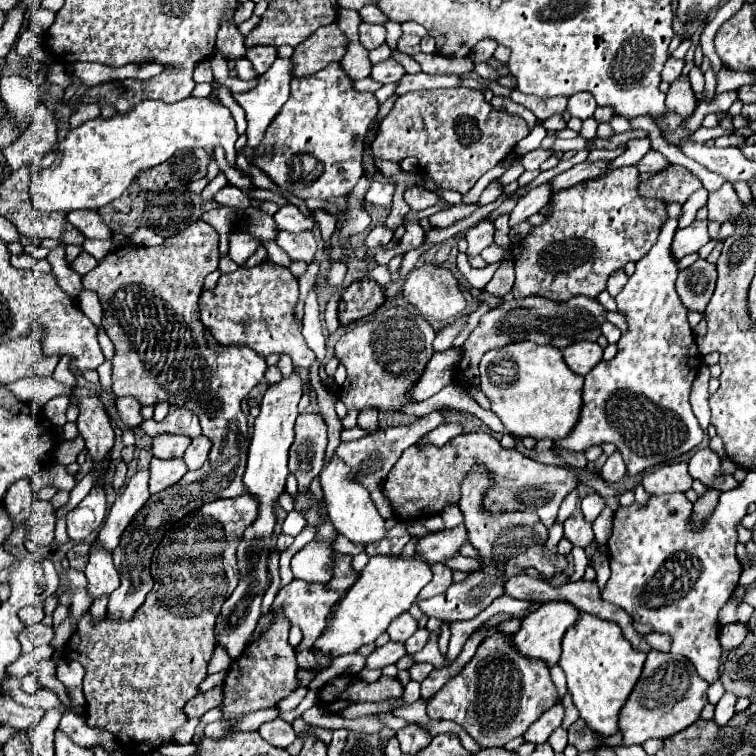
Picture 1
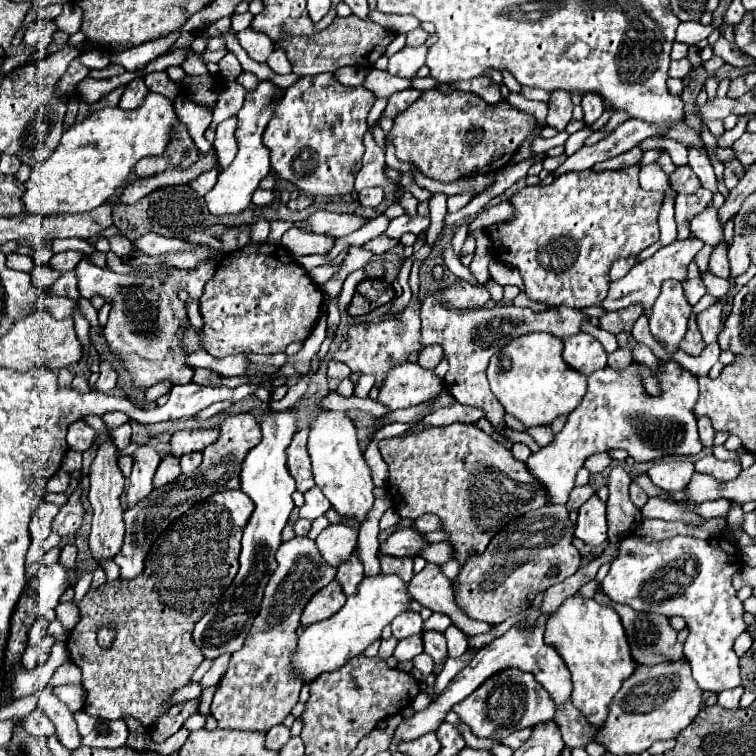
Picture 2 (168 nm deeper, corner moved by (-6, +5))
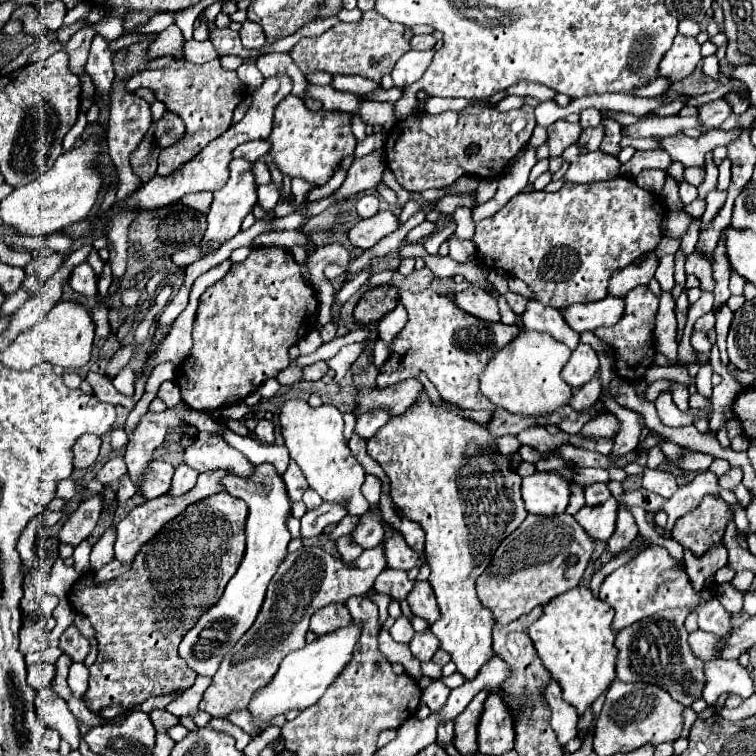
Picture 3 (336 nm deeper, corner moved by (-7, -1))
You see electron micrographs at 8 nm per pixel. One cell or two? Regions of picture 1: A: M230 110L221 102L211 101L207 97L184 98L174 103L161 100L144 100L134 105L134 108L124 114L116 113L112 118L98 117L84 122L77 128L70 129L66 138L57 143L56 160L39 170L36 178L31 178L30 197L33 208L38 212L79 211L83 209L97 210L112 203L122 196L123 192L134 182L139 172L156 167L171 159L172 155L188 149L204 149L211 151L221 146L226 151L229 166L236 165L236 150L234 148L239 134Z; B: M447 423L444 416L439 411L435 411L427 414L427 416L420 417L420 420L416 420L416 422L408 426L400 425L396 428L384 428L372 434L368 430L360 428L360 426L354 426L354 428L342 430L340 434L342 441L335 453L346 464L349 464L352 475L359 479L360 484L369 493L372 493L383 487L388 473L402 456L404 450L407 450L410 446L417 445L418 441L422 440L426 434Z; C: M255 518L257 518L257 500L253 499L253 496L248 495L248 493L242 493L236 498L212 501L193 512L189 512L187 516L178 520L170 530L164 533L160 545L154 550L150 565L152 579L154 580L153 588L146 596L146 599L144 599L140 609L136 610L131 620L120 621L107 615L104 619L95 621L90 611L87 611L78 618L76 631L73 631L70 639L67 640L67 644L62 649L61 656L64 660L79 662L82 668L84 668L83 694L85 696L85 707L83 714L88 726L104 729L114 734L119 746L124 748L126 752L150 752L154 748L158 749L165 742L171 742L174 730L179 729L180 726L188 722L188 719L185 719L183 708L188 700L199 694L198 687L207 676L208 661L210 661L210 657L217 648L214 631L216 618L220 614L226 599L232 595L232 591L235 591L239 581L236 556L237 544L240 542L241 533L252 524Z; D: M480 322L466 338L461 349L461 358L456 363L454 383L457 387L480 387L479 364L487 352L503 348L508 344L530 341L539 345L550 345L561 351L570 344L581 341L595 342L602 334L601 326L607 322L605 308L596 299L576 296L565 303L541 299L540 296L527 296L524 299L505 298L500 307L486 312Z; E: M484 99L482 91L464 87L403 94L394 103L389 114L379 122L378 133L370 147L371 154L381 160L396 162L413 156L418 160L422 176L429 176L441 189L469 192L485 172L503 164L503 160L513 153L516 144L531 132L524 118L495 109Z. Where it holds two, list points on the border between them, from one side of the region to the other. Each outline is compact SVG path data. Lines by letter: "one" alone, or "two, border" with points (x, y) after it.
A: one
B: two, border (369, 434), (364, 434), (359, 438), (349, 441), (342, 441)
C: one
D: one
E: one

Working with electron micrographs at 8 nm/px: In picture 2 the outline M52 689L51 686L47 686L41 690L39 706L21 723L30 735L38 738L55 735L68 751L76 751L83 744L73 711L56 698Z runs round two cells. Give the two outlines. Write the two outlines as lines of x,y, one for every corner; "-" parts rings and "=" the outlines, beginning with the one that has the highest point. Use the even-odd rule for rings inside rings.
47,686
44,690
41,690
38,704
39,710
44,710
46,716
54,723
55,736
60,741
60,744
66,747
68,751
76,751
83,744
73,711
56,698
52,689
51,686
=
39,706
31,711
21,723
26,731
34,737
47,738
48,736
55,735
54,723
46,716
44,710
39,710

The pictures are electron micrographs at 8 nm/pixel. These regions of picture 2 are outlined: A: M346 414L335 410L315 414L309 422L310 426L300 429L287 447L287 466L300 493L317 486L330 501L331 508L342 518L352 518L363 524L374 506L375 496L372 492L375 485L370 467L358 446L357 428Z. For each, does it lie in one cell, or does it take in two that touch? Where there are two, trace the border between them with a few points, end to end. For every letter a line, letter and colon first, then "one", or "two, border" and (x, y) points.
A: two, border (309, 427), (306, 449), (309, 455), (311, 473), (316, 485)

